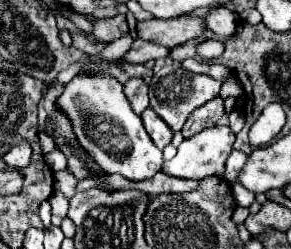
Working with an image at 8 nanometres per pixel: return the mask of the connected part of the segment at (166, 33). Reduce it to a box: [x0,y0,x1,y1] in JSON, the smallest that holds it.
[136,16,206,48]

